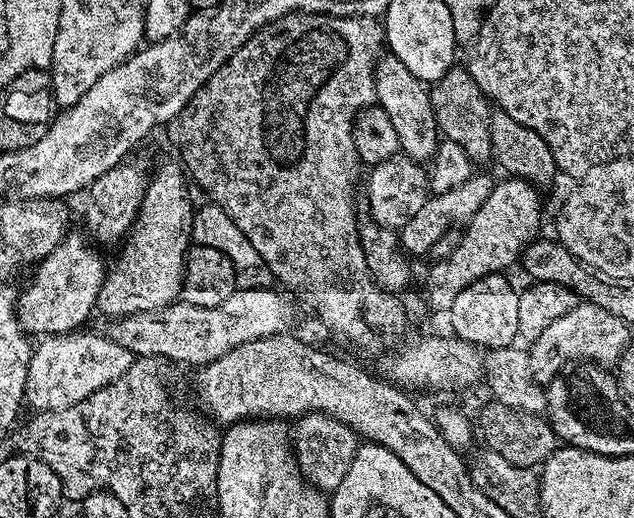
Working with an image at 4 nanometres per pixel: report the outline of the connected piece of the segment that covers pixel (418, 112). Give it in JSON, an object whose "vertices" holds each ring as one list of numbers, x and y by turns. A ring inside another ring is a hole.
{"vertices":[[391,53,381,54,376,60,376,103,394,124,401,152,409,159,431,160,436,151,438,132,429,88,424,81,414,77,402,61]]}

